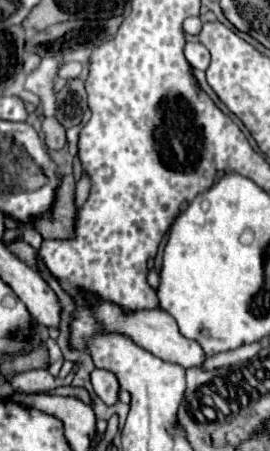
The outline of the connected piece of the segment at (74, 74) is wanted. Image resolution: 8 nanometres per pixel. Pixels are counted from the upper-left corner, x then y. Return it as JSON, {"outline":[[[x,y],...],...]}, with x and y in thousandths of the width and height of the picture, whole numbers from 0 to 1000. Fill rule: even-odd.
{"outline":[[[289,137],[230,142],[230,146],[222,146],[222,155],[215,155],[215,169],[230,169],[230,173],[252,173],[252,177],[274,177],[274,173],[289,173],[296,155],[304,155],[304,142],[289,142]]]}

